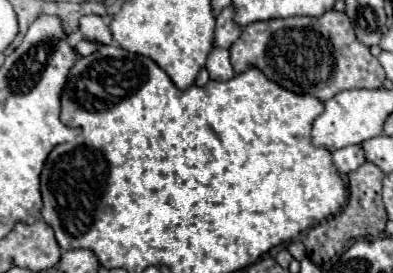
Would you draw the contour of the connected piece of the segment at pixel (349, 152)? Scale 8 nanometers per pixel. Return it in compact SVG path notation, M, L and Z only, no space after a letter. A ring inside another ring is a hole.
M359 144L357 146L345 146L345 148L333 152L333 164L339 170L339 174L343 174L343 176L357 170L365 162L367 162L367 158L365 158L365 152Z

